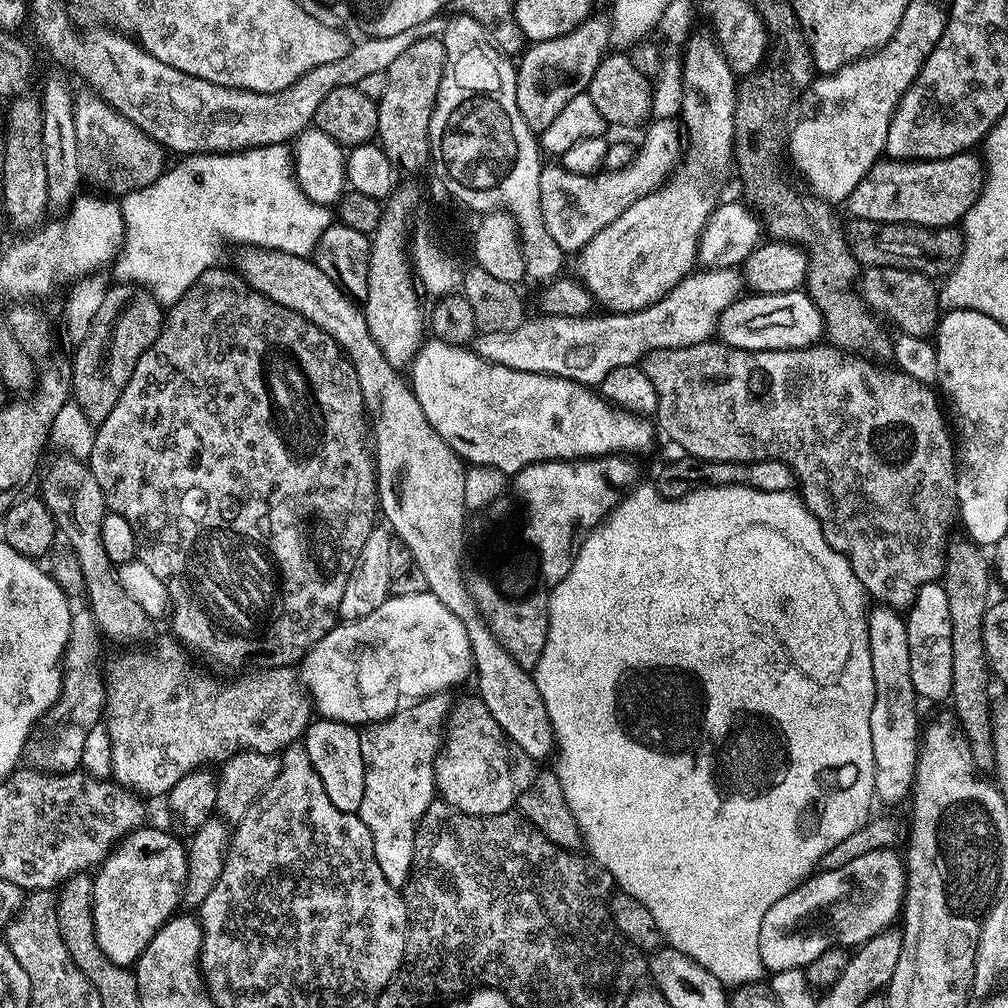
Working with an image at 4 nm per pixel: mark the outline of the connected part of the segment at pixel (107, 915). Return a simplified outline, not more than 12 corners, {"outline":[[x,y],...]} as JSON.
{"outline":[[151,826],[95,869],[94,934],[135,965],[181,905],[182,840]]}

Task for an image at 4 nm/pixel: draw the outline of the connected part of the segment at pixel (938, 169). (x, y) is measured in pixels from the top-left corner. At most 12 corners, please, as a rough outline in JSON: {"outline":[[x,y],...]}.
{"outline":[[979,155],[878,162],[848,194],[857,220],[959,225]]}

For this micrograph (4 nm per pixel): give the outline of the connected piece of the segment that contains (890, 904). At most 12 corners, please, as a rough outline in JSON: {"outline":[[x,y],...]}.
{"outline":[[891,848],[820,870],[762,918],[769,973],[861,946],[901,915]]}

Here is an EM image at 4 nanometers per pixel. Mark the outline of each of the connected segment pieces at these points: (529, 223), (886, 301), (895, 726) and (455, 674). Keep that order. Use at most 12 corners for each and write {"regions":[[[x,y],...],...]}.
{"regions":[[[516,118],[516,168],[498,210],[516,221],[525,277],[561,275],[566,253],[550,238],[540,205],[542,149]],[[864,268],[858,291],[906,336],[931,337],[942,309],[929,277]],[[868,614],[874,796],[907,801],[922,723],[905,617]],[[430,591],[337,623],[298,668],[323,719],[367,726],[473,675]]]}

